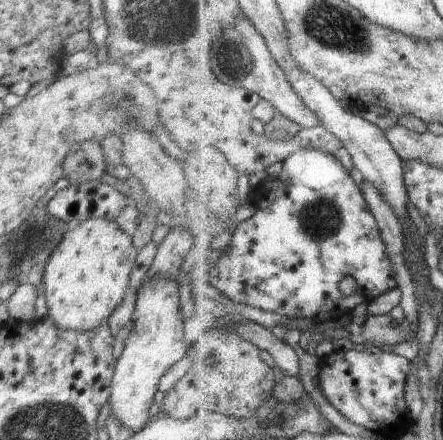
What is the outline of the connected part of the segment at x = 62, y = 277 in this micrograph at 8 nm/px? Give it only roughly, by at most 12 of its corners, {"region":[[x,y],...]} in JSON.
{"region":[[116,220],[66,231],[43,272],[48,318],[103,325],[138,251]]}

